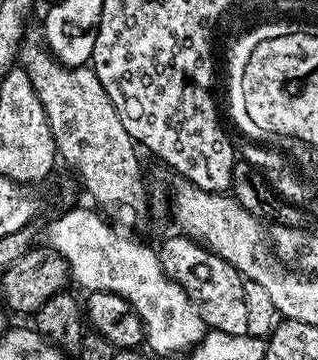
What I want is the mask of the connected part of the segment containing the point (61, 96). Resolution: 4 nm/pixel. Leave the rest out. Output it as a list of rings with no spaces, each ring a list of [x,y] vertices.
[[[31,32],[24,37],[17,62],[29,76],[45,108],[45,116],[53,132],[58,157],[62,161],[64,158],[75,169],[76,176],[83,181],[83,186],[87,189],[88,196],[96,202],[92,202],[96,207],[106,211],[120,227],[137,225],[147,214],[147,188],[143,184],[143,166],[139,163],[140,151],[137,149],[136,142],[129,136],[129,132],[125,132],[125,124],[121,124],[121,116],[117,116],[117,108],[113,108],[113,100],[109,100],[105,88],[101,88],[101,80],[97,80],[95,71],[90,65],[64,66],[47,49],[40,35],[35,34]]]

